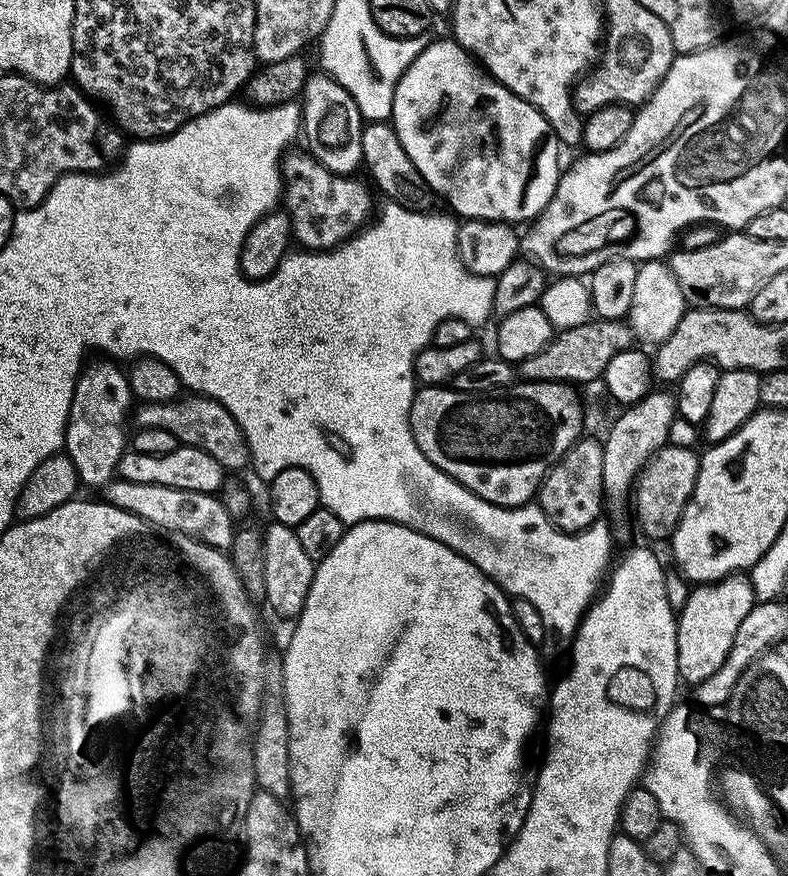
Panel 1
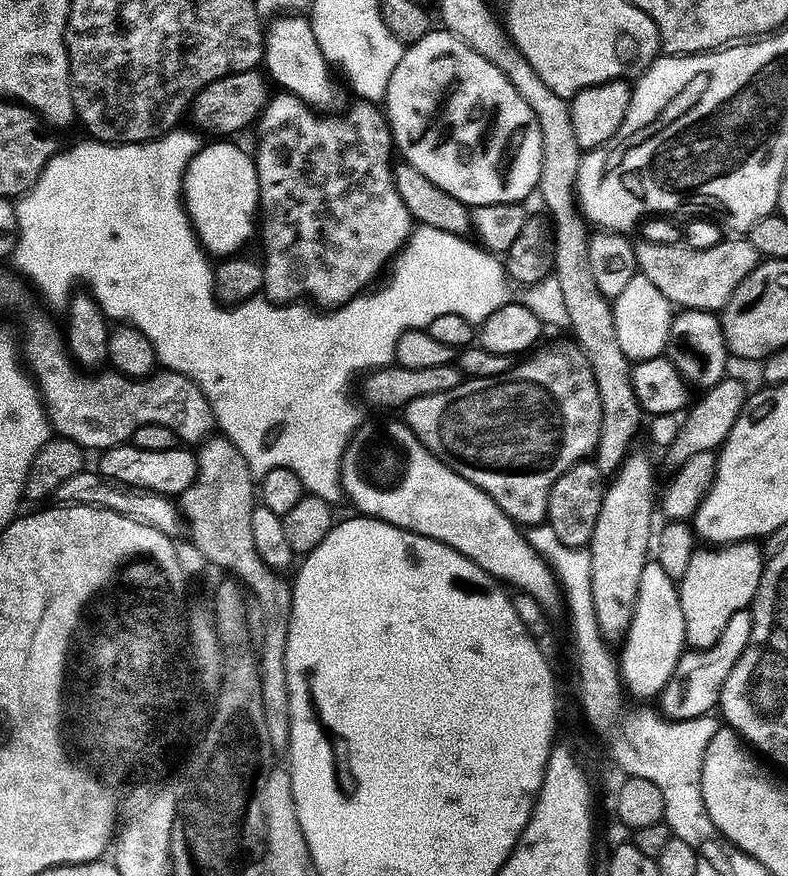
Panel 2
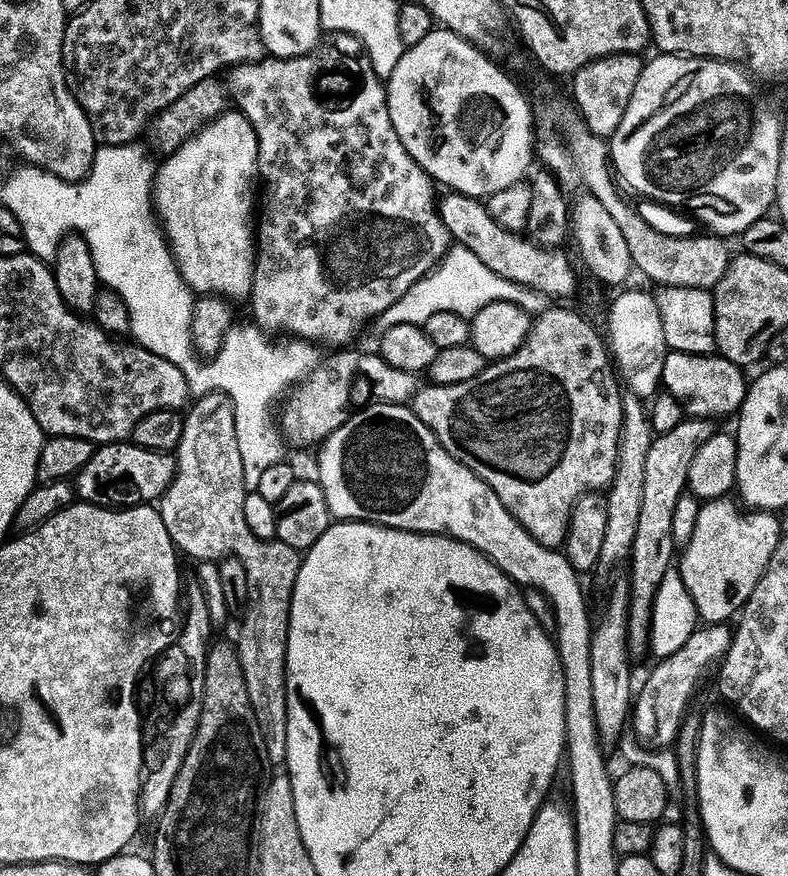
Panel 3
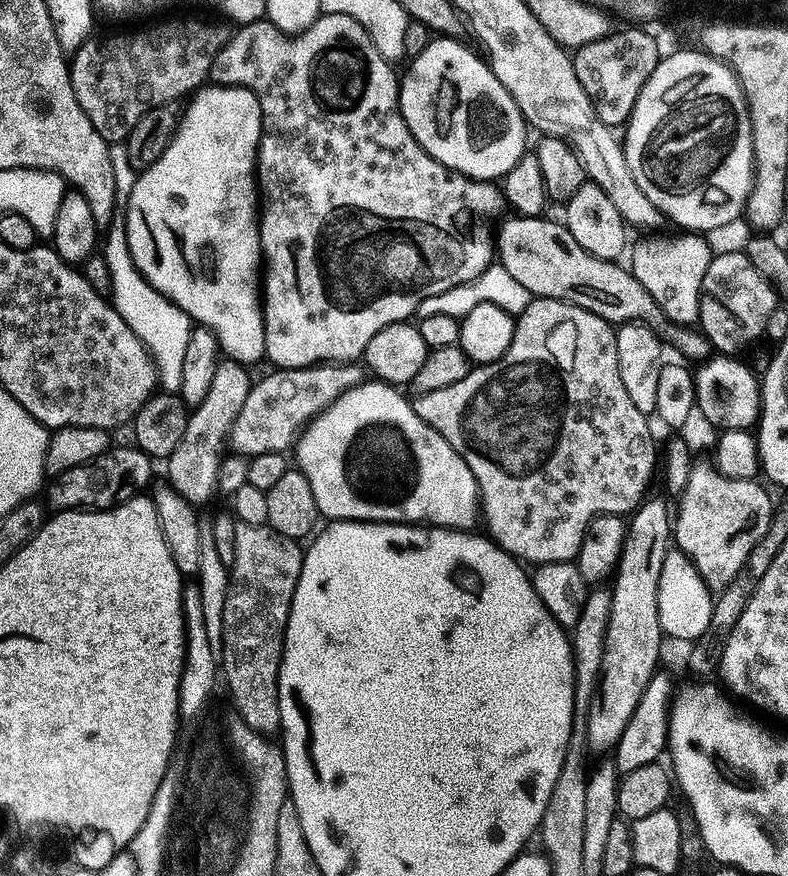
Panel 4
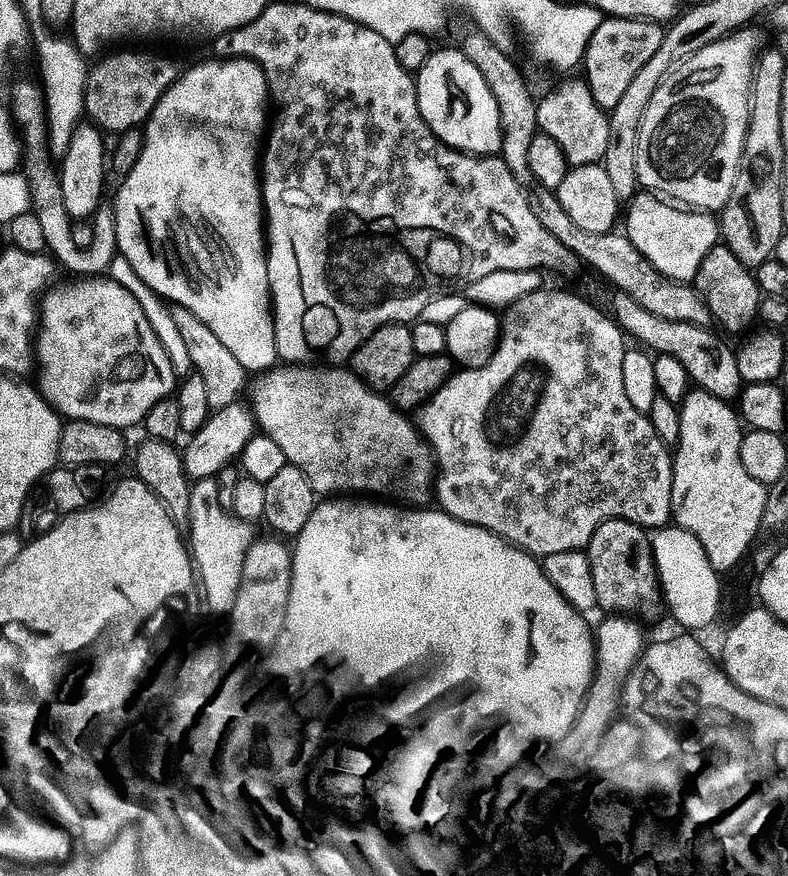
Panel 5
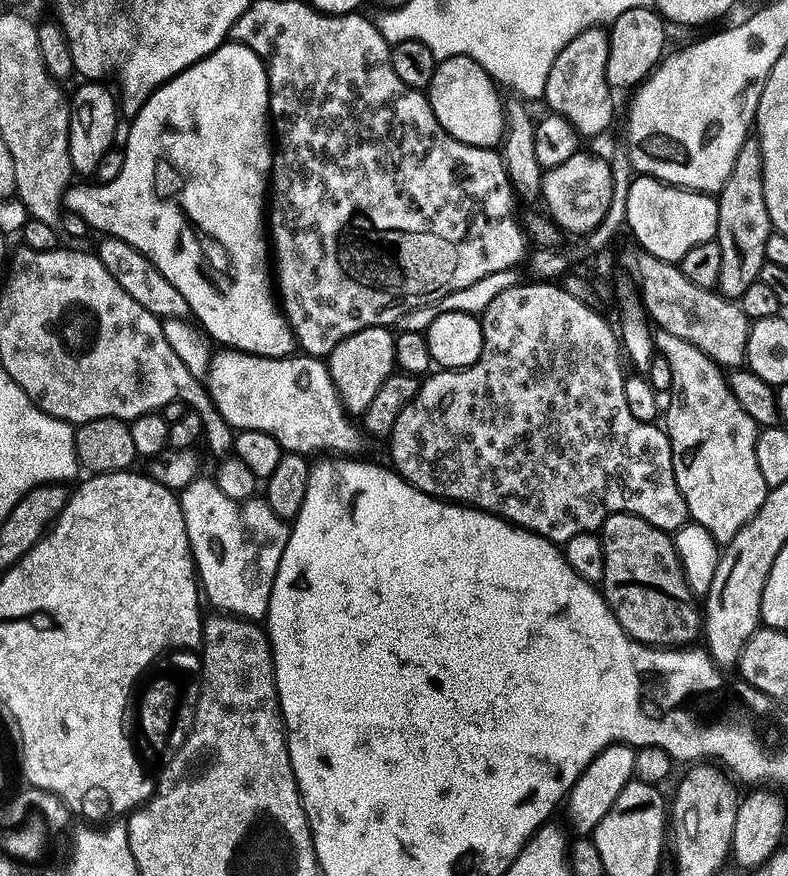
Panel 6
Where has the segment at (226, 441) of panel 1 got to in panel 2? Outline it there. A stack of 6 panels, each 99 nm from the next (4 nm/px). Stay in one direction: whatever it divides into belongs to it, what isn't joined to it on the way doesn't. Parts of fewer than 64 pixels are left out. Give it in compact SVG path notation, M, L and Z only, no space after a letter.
M44 316L34 317L25 326L24 340L22 336L22 360L35 380L36 387L40 389L40 397L44 400L44 410L48 413L48 422L52 425L53 433L57 437L72 440L85 450L97 448L97 453L103 454L109 448L121 448L131 441L133 434L142 430L142 426L166 426L166 430L174 430L177 441L188 446L203 445L217 431L218 425L216 416L212 413L212 403L189 376L167 370L157 371L146 380L132 380L129 376L121 376L115 370L85 374L74 363L72 354L68 351L65 333L61 329L59 332L55 322L47 320Z

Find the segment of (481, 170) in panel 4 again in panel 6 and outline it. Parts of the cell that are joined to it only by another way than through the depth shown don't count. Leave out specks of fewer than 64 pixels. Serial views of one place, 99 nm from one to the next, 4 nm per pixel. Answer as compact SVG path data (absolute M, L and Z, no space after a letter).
M455 56L443 61L437 67L430 89L430 99L438 122L458 142L469 144L475 148L499 149L506 131L506 104L503 99L500 101L499 91L501 92L501 89L496 81L489 76L481 64L465 56Z

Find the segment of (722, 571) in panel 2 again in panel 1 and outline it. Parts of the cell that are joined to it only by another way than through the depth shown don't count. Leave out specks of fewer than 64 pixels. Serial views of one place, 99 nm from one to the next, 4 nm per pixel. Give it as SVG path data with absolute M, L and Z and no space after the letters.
M747 575L728 576L717 584L702 584L691 589L686 606L678 613L678 670L685 685L695 686L714 678L730 658L738 629L746 622L758 601L754 586Z

